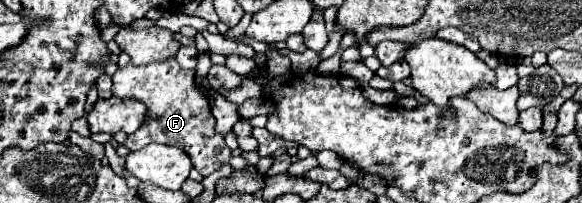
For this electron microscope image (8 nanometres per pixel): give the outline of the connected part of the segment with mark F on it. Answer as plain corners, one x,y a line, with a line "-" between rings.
167,59
165,63
151,63
145,67
127,63
113,75
111,91
115,97
135,97
145,101
149,107
149,115
143,125
135,133
127,135
124,145
130,151
139,150
149,143
181,147
191,157
193,167
205,177
221,169
221,165
231,159
231,149
225,145
223,135
217,135
213,129
215,117
211,115
209,97
199,93
193,69
181,69
175,59

